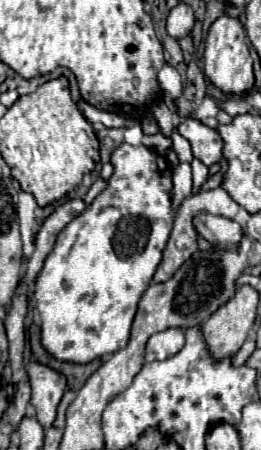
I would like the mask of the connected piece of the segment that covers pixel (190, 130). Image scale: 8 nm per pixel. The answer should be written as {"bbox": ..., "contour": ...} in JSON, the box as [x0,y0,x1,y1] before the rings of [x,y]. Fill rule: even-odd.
{"bbox":[177,118,223,166],"contour":[[[185,118],[177,128],[179,134],[191,142],[193,156],[205,166],[211,166],[223,158],[223,140],[219,140],[217,130],[211,130],[195,118]]]}

